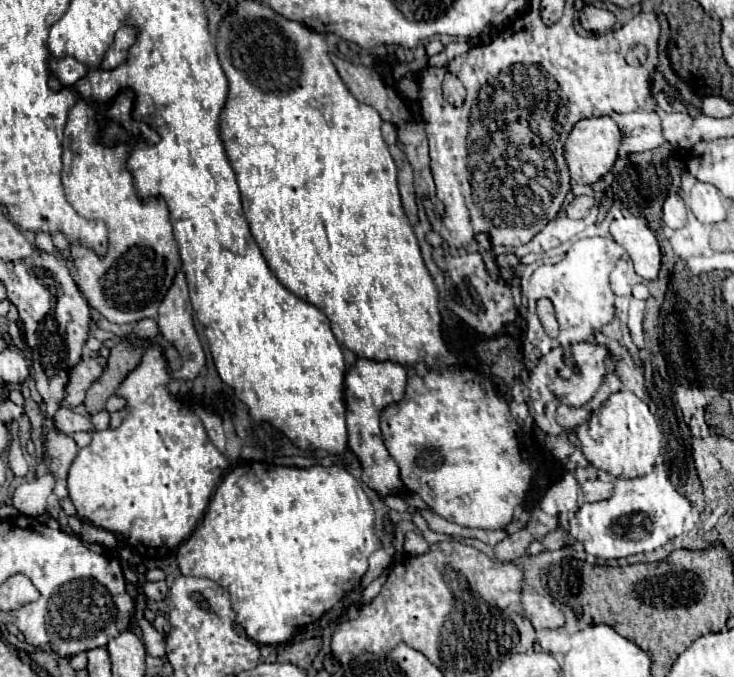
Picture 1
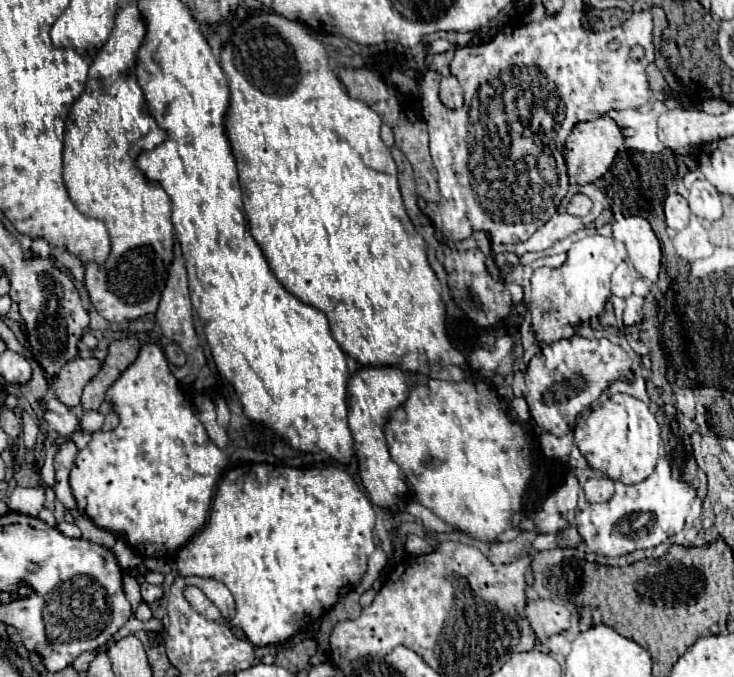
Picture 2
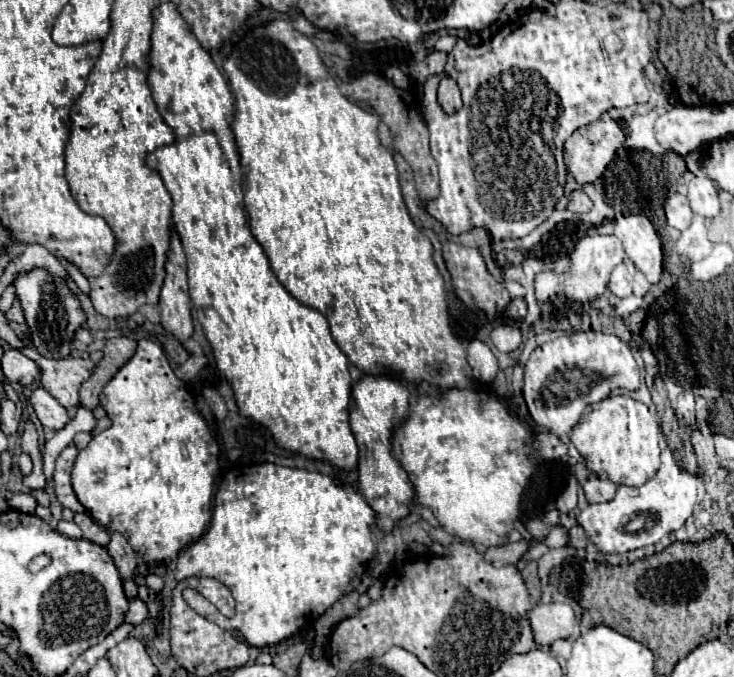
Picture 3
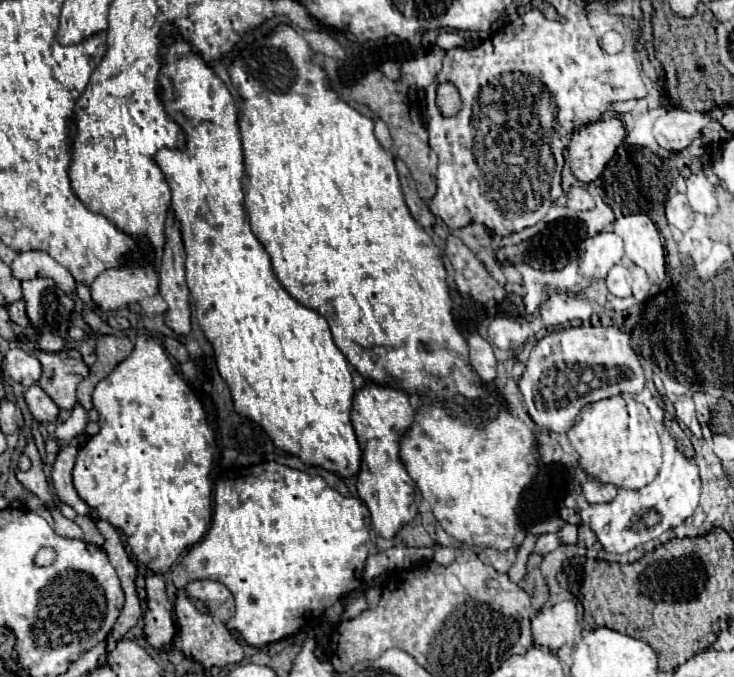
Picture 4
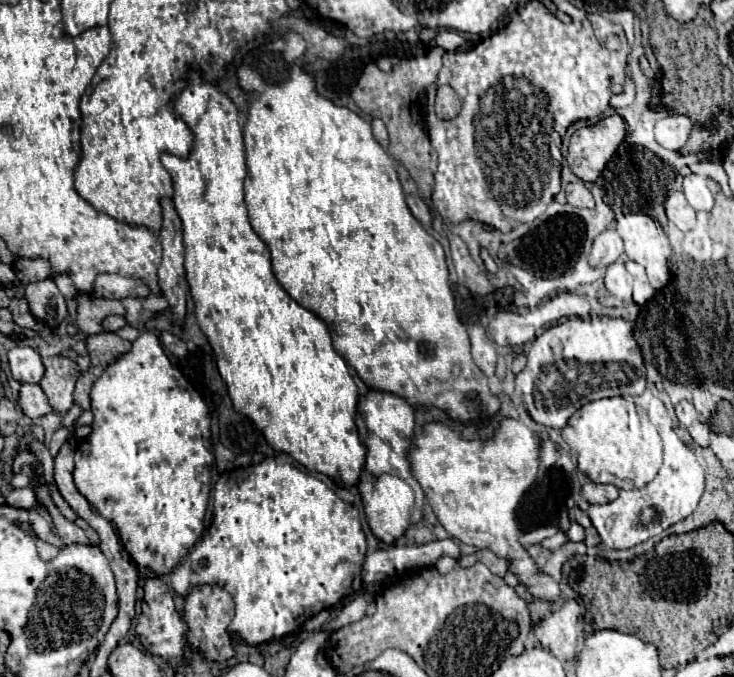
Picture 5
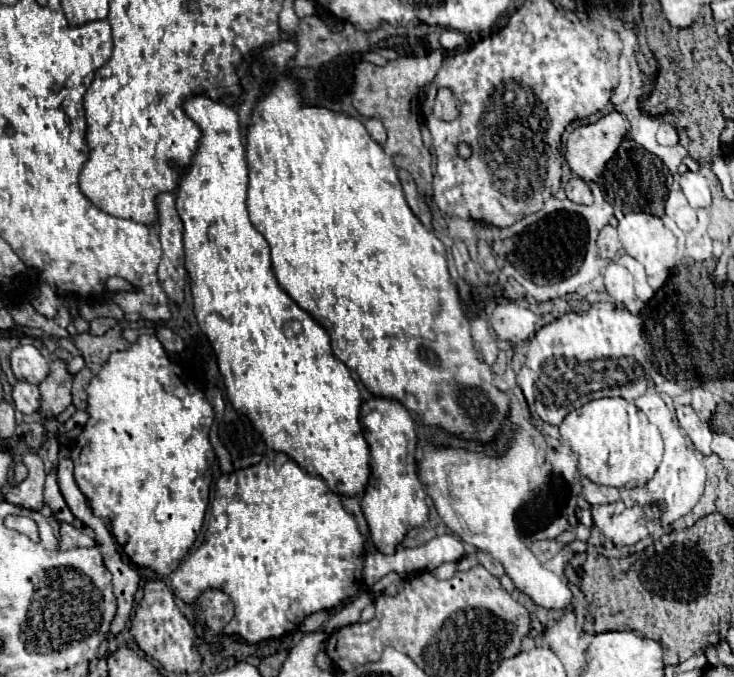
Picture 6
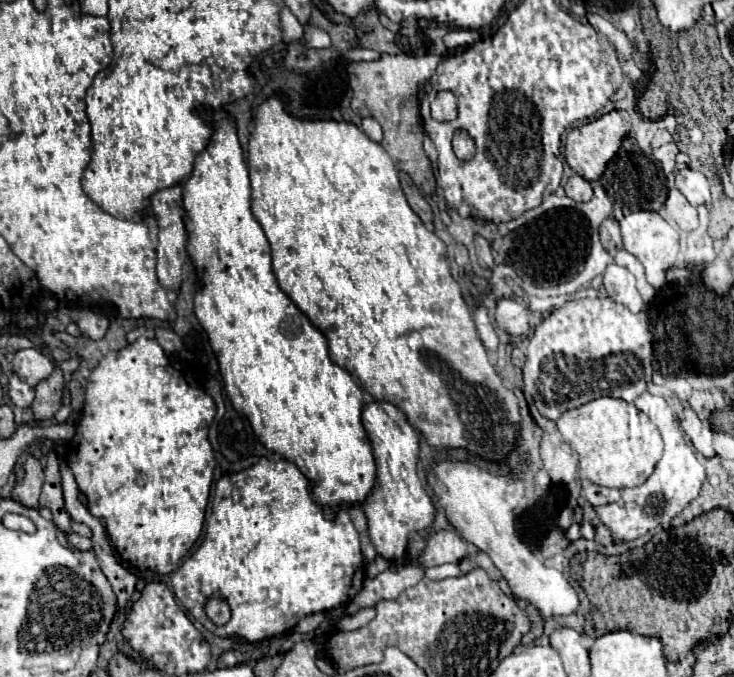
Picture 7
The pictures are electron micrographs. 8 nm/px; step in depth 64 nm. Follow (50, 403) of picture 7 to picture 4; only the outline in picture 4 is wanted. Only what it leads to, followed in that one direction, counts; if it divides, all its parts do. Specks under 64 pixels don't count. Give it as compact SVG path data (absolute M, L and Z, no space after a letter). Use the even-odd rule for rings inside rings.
M34 350L34 356L42 364L42 378L38 382L42 390L60 410L72 410L76 404L76 386L88 376L88 366L82 360L60 354L44 354L40 350Z

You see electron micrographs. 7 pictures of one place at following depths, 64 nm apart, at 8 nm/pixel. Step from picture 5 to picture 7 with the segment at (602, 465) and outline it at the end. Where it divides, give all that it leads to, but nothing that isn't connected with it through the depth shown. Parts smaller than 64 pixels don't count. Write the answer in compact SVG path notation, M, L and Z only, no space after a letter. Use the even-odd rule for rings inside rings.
M596 398L576 410L566 410L556 426L580 456L580 476L608 488L632 488L646 482L662 458L662 438L650 418L634 404L618 398Z

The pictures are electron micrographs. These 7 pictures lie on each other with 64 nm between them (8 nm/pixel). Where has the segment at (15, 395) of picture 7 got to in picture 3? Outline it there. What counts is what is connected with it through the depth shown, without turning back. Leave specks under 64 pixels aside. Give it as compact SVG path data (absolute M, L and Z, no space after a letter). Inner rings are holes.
M34 388L30 394L30 402L44 428L60 430L62 426L68 424L70 418L66 414L66 408L60 406L60 402L56 398L52 398L44 388Z

